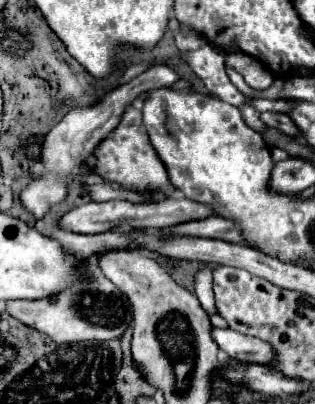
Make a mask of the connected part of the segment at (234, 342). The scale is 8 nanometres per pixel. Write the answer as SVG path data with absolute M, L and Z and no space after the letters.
M212 327L212 339L234 361L268 363L268 357L272 357L272 347L266 341L260 341L250 335L242 335L232 329Z

